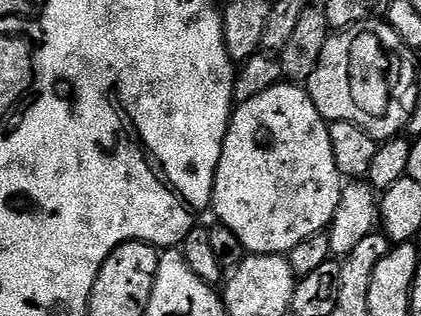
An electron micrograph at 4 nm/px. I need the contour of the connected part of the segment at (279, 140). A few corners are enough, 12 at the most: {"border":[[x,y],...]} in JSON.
{"border":[[298,83],[235,108],[212,213],[289,254],[336,215],[330,126]]}

